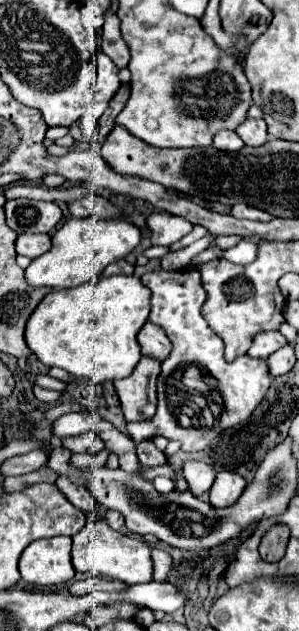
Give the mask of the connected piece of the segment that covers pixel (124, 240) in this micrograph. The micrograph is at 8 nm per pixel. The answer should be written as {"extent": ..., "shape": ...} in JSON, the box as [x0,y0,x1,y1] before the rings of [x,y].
{"extent":[26,218,142,288],"shape":[[[70,218],[52,236],[52,248],[40,258],[34,258],[32,264],[26,268],[26,280],[30,286],[50,286],[50,288],[80,286],[100,276],[108,264],[130,254],[140,240],[142,240],[140,228],[134,222],[128,222],[128,218],[110,218],[110,220]]]}

